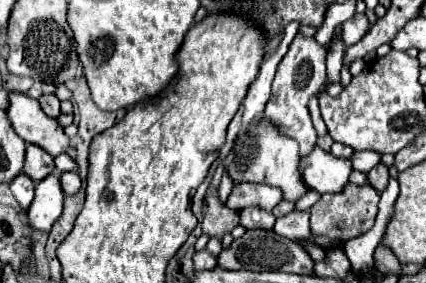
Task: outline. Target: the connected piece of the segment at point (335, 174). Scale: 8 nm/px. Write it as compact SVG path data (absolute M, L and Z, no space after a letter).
M315 146L307 156L299 160L299 172L303 184L319 194L339 192L349 182L351 162L345 158L335 158L333 154Z

